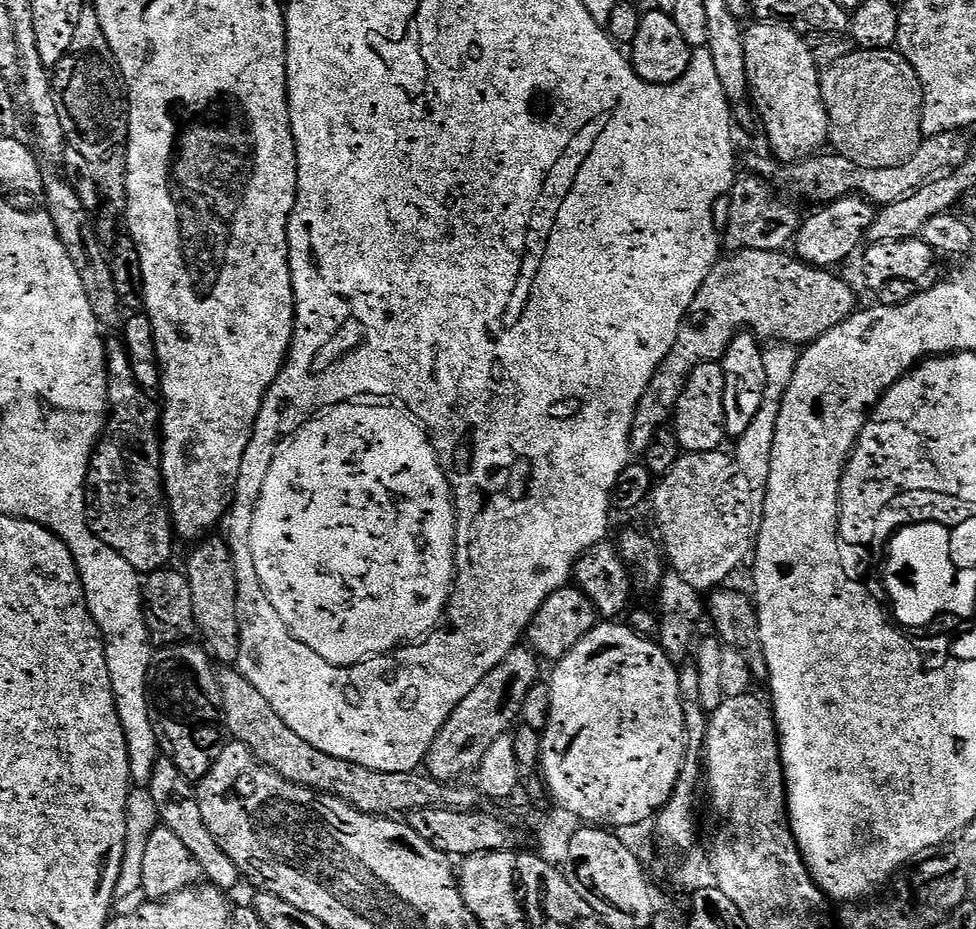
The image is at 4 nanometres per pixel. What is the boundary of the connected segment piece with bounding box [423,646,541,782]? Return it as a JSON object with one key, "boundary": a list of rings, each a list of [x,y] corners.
{"boundary":[[[517,646],[454,706],[454,714],[446,718],[446,726],[438,730],[434,742],[428,751],[428,757],[424,759],[423,767],[427,775],[435,780],[456,782],[467,774],[475,773],[476,768],[490,750],[490,745],[496,739],[509,735],[514,725],[520,720],[522,701],[526,694],[530,694],[530,686],[534,686],[540,679],[540,664],[535,652],[527,646]]]}

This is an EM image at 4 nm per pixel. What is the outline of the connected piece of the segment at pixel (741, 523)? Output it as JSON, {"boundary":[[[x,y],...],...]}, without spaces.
{"boundary":[[[717,450],[714,452],[689,452],[683,453],[678,462],[671,468],[671,470],[665,475],[653,489],[653,495],[650,500],[651,508],[654,508],[654,518],[656,520],[656,528],[658,530],[658,540],[661,545],[661,549],[672,567],[672,570],[683,578],[684,581],[692,588],[696,589],[699,593],[705,593],[713,591],[714,589],[721,587],[729,578],[730,574],[743,562],[744,558],[751,555],[753,548],[755,547],[755,540],[757,533],[760,532],[761,522],[756,519],[753,513],[754,509],[754,497],[752,497],[752,490],[747,485],[746,474],[742,474],[734,460],[733,455],[729,453],[724,454],[724,451]]]}

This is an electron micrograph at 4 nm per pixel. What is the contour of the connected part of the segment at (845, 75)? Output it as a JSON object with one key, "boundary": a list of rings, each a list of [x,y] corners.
{"boundary":[[[886,50],[849,51],[846,58],[823,69],[820,89],[828,115],[828,139],[835,155],[850,158],[854,166],[866,166],[870,170],[882,170],[886,166],[902,166],[906,158],[914,158],[924,141],[924,91],[916,68],[899,52]]]}

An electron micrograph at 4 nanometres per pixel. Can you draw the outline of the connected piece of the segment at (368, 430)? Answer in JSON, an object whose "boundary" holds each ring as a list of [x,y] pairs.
{"boundary":[[[387,403],[335,404],[306,421],[287,442],[281,444],[270,465],[270,474],[266,474],[262,498],[258,498],[258,510],[254,510],[254,527],[250,529],[254,567],[258,569],[258,582],[262,582],[266,598],[270,598],[270,606],[278,610],[278,618],[286,622],[290,634],[298,638],[298,642],[310,646],[318,658],[339,668],[363,664],[374,656],[395,653],[397,648],[427,637],[445,619],[456,578],[456,505],[452,487],[448,485],[446,474],[436,457],[436,448],[419,420],[399,407],[387,408],[384,404]]]}

